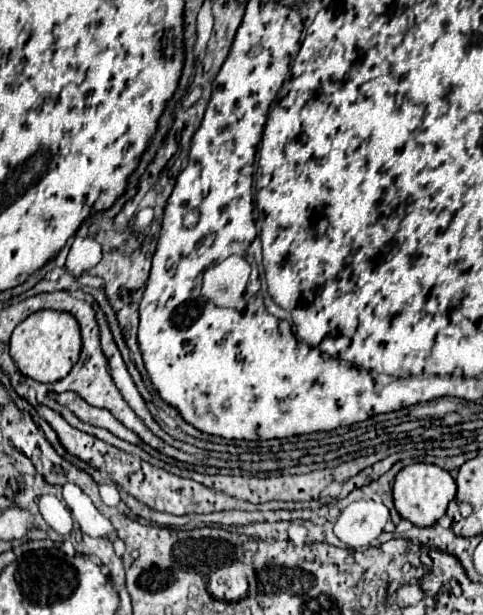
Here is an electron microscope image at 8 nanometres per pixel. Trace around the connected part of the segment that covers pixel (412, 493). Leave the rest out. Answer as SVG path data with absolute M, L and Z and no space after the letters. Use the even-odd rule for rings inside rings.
M410 464L396 474L392 492L394 506L404 520L410 520L416 526L432 526L444 516L448 502L454 498L456 482L444 468L436 464Z

